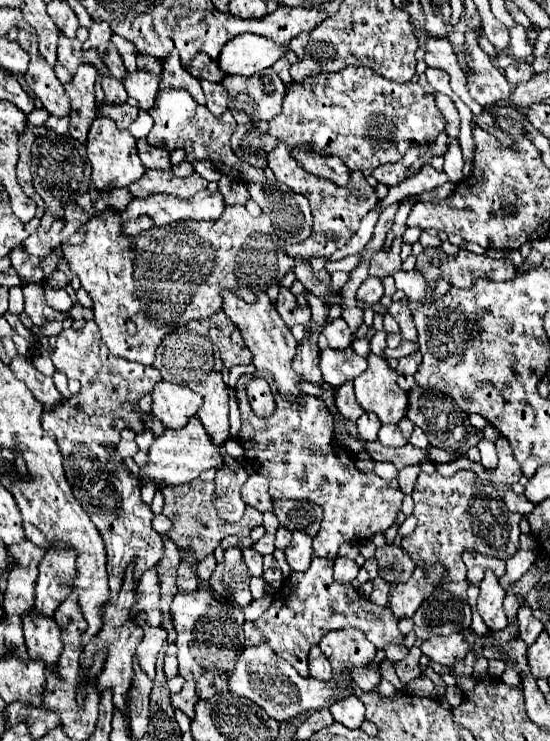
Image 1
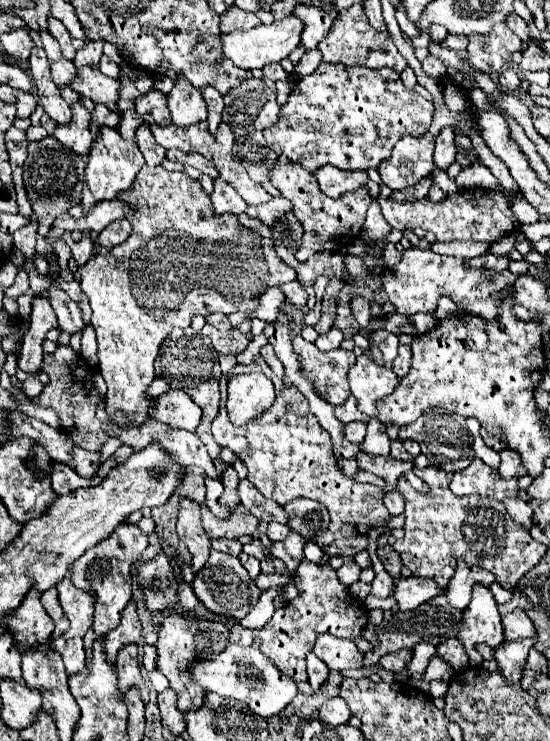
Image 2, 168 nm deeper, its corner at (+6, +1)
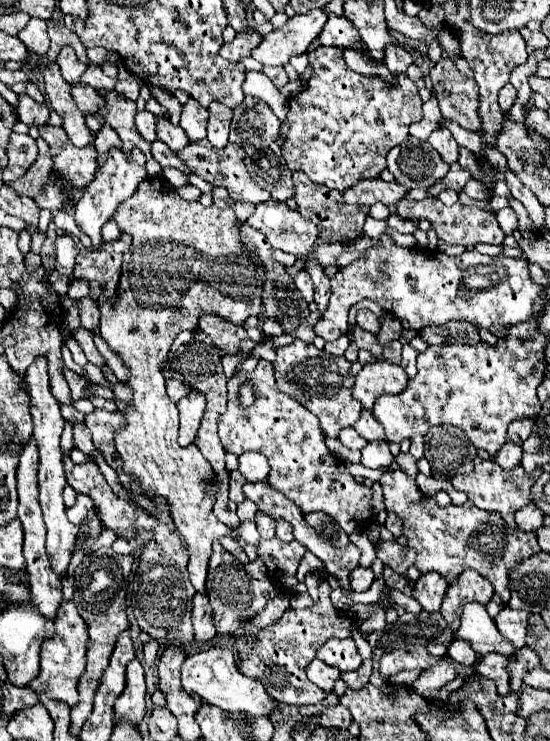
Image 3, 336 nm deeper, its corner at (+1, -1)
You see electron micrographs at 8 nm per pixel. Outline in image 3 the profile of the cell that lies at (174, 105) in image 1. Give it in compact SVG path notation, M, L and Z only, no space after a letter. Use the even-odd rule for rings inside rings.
M199 140L199 142L191 142L187 144L183 150L177 152L179 158L197 174L201 176L203 180L207 180L211 186L223 186L227 188L227 194L231 200L235 202L251 202L251 204L259 204L259 202L265 202L269 200L269 192L259 188L255 184L255 180L249 176L247 168L245 168L245 150L239 146L239 144L227 144L223 150L215 148L209 144L209 140Z

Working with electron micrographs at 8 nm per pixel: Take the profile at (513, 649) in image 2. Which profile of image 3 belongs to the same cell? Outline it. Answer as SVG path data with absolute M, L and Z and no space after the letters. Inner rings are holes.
M485 654L485 656L481 656L481 660L479 660L477 668L475 668L481 676L485 676L485 678L495 682L499 696L509 694L509 674L505 670L509 660L511 658L501 656L501 654Z

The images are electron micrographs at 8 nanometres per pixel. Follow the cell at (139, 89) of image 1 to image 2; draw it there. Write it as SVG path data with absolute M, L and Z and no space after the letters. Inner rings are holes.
M156 88L136 98L134 108L146 124L160 124L160 126L170 124L170 112L166 108L166 94Z

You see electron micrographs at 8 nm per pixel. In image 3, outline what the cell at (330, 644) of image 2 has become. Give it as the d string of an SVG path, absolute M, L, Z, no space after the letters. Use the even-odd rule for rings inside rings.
M345 638L345 640L329 640L327 644L323 644L317 650L317 658L323 660L329 666L339 668L341 672L347 670L357 670L361 666L361 656L357 652L357 646L353 642L353 638Z

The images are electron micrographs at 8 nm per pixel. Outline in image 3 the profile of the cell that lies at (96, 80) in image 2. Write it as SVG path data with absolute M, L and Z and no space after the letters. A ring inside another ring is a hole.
M117 92L107 94L105 100L107 100L107 104L99 110L99 114L105 118L105 124L109 124L119 134L119 138L123 140L121 150L131 150L131 146L143 150L143 154L147 158L147 176L153 176L153 178L161 176L163 168L159 166L159 162L153 160L151 144L135 128L135 122L133 122L133 118L137 114L135 102L119 98Z

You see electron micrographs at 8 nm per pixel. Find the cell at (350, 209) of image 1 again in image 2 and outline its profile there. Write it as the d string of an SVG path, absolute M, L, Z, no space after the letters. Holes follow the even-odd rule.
M278 156L276 164L268 172L268 178L282 192L282 196L294 204L294 214L304 226L304 238L296 252L298 262L306 262L310 256L322 250L332 250L332 252L342 250L344 246L352 244L358 238L366 218L366 210L372 202L368 188L358 188L358 192L346 192L346 196L332 200L320 192L314 174L304 170L300 164L286 160L286 156Z

